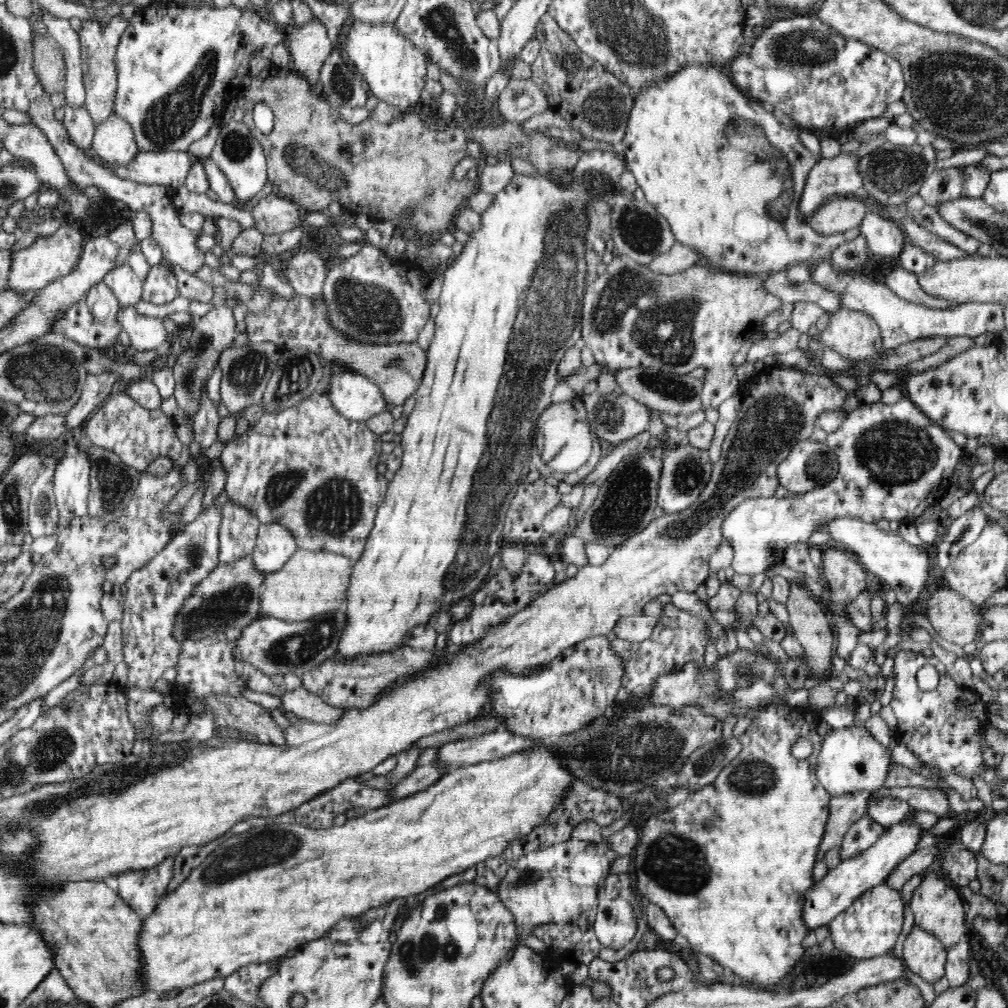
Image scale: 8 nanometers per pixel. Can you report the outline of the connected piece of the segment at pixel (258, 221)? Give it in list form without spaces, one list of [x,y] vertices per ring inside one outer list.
[[[269,193],[251,208],[253,227],[262,235],[282,234],[302,225],[303,211],[294,201]]]

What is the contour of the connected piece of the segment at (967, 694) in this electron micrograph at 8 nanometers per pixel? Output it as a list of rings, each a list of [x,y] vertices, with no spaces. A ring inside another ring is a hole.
[[[900,650],[894,656],[894,677],[895,683],[892,692],[890,705],[896,714],[896,741],[908,747],[915,757],[931,768],[938,779],[948,774],[959,774],[964,778],[972,780],[978,776],[986,775],[989,777],[990,772],[984,756],[982,755],[982,744],[980,743],[980,732],[983,732],[988,724],[989,712],[987,711],[987,703],[980,699],[971,688],[959,685],[950,675],[940,660],[934,658],[933,655],[924,655],[916,651]],[[925,664],[932,664],[932,668],[937,668],[939,672],[939,683],[934,690],[924,691],[916,684],[916,672],[920,672],[920,668],[924,668]]]

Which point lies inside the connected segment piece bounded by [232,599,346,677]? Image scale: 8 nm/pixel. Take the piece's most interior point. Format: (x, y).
(273, 646)

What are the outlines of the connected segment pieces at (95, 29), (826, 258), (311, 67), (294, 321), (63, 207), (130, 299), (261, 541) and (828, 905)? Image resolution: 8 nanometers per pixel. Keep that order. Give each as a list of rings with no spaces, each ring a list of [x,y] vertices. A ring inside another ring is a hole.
[[[113,14],[112,20],[102,28],[98,21],[82,22],[82,30],[79,33],[81,42],[81,65],[85,75],[85,108],[94,119],[97,127],[106,117],[112,113],[116,103],[118,69],[116,69],[116,48],[124,32],[128,29],[129,20]]]
[[[692,63],[682,70],[675,72],[670,76],[668,80],[660,80],[660,82],[654,82],[646,88],[642,88],[636,92],[635,102],[632,105],[626,132],[622,140],[625,145],[625,160],[627,168],[632,171],[635,176],[637,185],[642,188],[646,200],[656,208],[656,210],[666,219],[670,224],[673,236],[676,237],[676,242],[682,243],[688,247],[696,249],[696,253],[700,255],[700,260],[703,264],[708,264],[712,267],[716,267],[722,271],[728,271],[730,273],[738,273],[744,275],[760,275],[769,273],[774,274],[778,271],[787,271],[791,266],[800,263],[810,263],[812,265],[812,274],[810,274],[810,281],[814,281],[832,291],[838,293],[840,297],[840,308],[846,307],[850,310],[864,312],[872,317],[880,327],[883,352],[892,352],[892,349],[898,348],[900,344],[912,342],[919,338],[926,338],[929,336],[969,336],[973,339],[984,332],[994,332],[997,335],[1004,329],[1004,316],[1003,316],[1003,304],[1002,303],[962,303],[956,308],[926,308],[912,302],[908,302],[898,295],[894,294],[884,283],[876,282],[869,276],[865,276],[860,272],[842,272],[839,268],[836,268],[831,261],[831,254],[834,252],[840,244],[844,244],[848,241],[852,241],[862,235],[860,228],[848,230],[847,232],[823,236],[816,233],[806,222],[806,219],[801,215],[797,215],[797,203],[801,192],[804,190],[806,179],[812,167],[817,163],[816,156],[814,156],[808,148],[802,146],[802,142],[798,142],[798,138],[794,138],[794,142],[790,144],[790,152],[786,152],[788,156],[784,154],[778,154],[774,150],[774,146],[770,146],[770,140],[766,138],[766,132],[764,132],[764,126],[758,124],[758,120],[754,120],[752,116],[752,110],[754,108],[762,108],[764,105],[760,102],[752,102],[751,98],[744,95],[732,82],[725,69],[720,68],[714,64],[706,63]],[[784,160],[786,160],[786,174],[782,172],[782,176],[778,176],[774,170],[778,164],[784,166]]]
[[[316,18],[311,19],[300,29],[294,26],[294,30],[286,34],[286,41],[296,70],[315,91],[314,87],[320,80],[320,68],[336,48],[327,36],[326,27]]]
[[[274,291],[269,305],[257,313],[248,311],[244,322],[248,344],[273,342],[285,350],[301,347],[317,354],[327,368],[339,364],[351,372],[363,374],[382,391],[388,412],[394,406],[403,405],[406,398],[415,393],[424,376],[426,352],[417,340],[409,343],[370,344],[348,339],[348,335],[332,327],[328,307],[324,305],[321,294],[314,303],[308,296],[296,294],[292,298],[284,298]]]
[[[103,193],[99,201],[93,202],[88,209],[87,218],[80,220],[70,214],[71,204],[64,199],[59,199],[53,207],[52,213],[48,213],[47,217],[60,218],[64,225],[72,225],[84,238],[84,246],[91,238],[98,236],[106,236],[112,230],[115,230],[118,225],[132,222],[135,226],[135,233],[138,240],[143,236],[151,235],[151,219],[147,213],[134,212],[122,200],[114,200],[107,194]]]
[[[128,262],[110,270],[103,281],[116,295],[120,306],[136,306],[140,302],[143,282]]]
[[[280,523],[261,524],[257,534],[252,558],[257,572],[265,576],[278,572],[297,551],[292,531]]]
[[[904,817],[900,822],[885,827],[883,835],[870,848],[863,850],[854,858],[843,860],[836,868],[830,869],[827,874],[810,890],[804,894],[804,923],[809,930],[814,932],[816,928],[829,925],[836,916],[839,916],[846,908],[854,904],[854,901],[870,888],[884,883],[896,866],[908,858],[918,848],[918,842],[922,838],[923,829]]]

